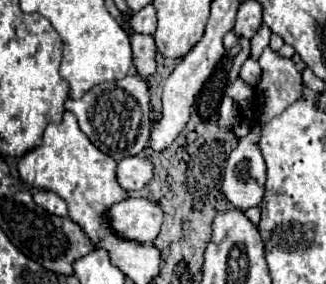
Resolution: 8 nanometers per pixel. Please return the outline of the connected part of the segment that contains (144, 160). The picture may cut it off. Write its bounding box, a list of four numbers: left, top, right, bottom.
[117,157,153,191]

